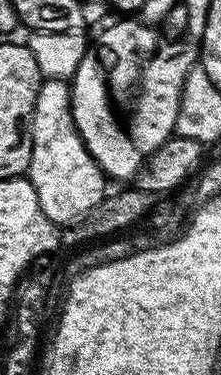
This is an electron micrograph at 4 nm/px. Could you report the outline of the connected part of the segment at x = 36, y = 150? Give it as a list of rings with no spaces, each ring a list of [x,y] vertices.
[[[48,78],[38,88],[36,104],[30,117],[30,168],[28,177],[32,188],[36,188],[36,200],[40,200],[40,208],[44,216],[55,224],[69,224],[76,218],[83,218],[108,193],[108,179],[96,160],[88,152],[70,111],[70,88],[63,79]]]

